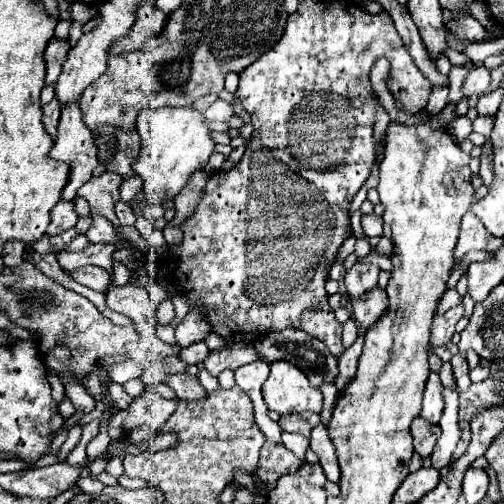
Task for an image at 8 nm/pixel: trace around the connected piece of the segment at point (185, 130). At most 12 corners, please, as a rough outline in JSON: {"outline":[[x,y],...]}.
{"outline":[[193,107],[143,109],[133,171],[147,203],[175,199],[213,139]]}

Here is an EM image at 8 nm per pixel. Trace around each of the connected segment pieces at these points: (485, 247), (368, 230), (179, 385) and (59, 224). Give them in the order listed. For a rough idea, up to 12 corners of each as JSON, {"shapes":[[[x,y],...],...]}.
{"shapes":[[[473,213],[463,217],[455,261],[469,251],[497,251],[503,239],[487,233]],[[375,213],[361,217],[365,235],[375,237],[383,231],[383,221]],[[177,373],[167,385],[183,401],[207,399],[197,377]],[[61,199],[51,209],[47,235],[75,227],[73,203]]]}

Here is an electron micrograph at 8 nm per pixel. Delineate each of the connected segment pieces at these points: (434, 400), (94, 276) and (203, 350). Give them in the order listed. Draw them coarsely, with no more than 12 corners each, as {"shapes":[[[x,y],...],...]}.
{"shapes":[[[437,373],[429,375],[421,417],[437,423],[443,393]],[[81,267],[69,277],[95,291],[109,289],[109,273]],[[205,341],[179,351],[187,365],[201,363],[207,355]]]}

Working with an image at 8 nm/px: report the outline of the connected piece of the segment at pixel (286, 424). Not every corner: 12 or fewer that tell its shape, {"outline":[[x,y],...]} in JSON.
{"outline":[[313,413],[283,415],[279,425],[283,431],[311,435],[319,423]]}

